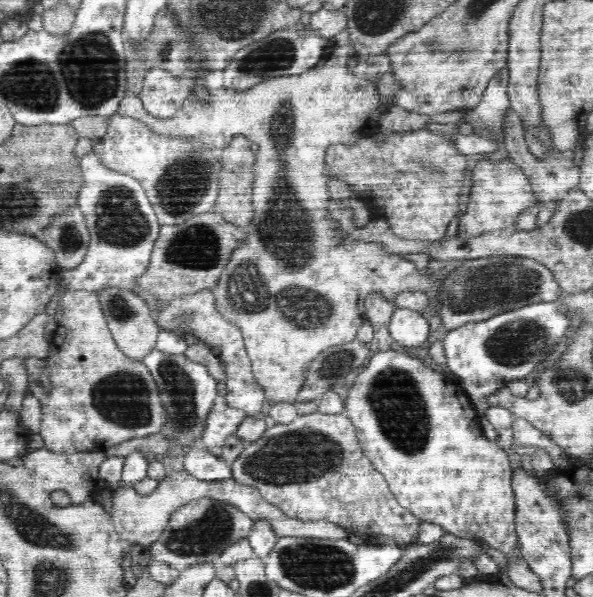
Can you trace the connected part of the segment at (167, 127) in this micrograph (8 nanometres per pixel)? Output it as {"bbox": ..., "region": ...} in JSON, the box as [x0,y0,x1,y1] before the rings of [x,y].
{"bbox":[118,42,448,406],"region":[[[348,42],[345,46],[336,46],[332,50],[328,50],[321,57],[321,60],[312,69],[308,69],[307,72],[300,73],[298,76],[280,76],[274,77],[274,80],[260,81],[259,84],[252,85],[250,89],[236,90],[218,88],[218,90],[210,90],[207,88],[207,93],[204,95],[202,101],[198,101],[195,98],[195,94],[190,94],[188,98],[182,103],[182,108],[174,114],[174,118],[157,118],[156,116],[150,115],[142,104],[142,101],[138,96],[132,94],[132,92],[126,90],[125,97],[120,102],[118,114],[120,116],[128,116],[129,118],[136,118],[143,124],[146,124],[150,130],[156,132],[156,134],[164,133],[171,137],[187,137],[190,139],[202,140],[202,143],[207,145],[210,149],[221,148],[223,149],[233,138],[242,134],[252,140],[254,144],[258,144],[259,149],[256,154],[256,162],[254,166],[254,185],[253,185],[253,196],[252,205],[254,205],[254,218],[250,224],[246,224],[244,228],[245,232],[248,233],[248,238],[244,242],[244,246],[240,246],[226,263],[224,272],[219,276],[215,286],[213,287],[214,300],[217,305],[218,312],[225,317],[227,321],[233,322],[238,328],[242,328],[242,336],[245,340],[245,349],[248,353],[248,358],[253,366],[254,377],[258,381],[258,384],[262,385],[266,395],[267,406],[278,404],[281,402],[295,403],[297,402],[298,392],[306,382],[306,375],[308,374],[308,368],[320,352],[325,351],[327,348],[336,346],[337,344],[344,344],[351,340],[357,339],[358,330],[360,326],[366,320],[365,318],[365,298],[370,293],[380,293],[386,300],[394,302],[396,295],[402,291],[422,291],[423,293],[428,292],[428,289],[432,287],[432,284],[436,282],[436,276],[443,268],[446,268],[448,263],[446,260],[434,260],[430,258],[427,265],[426,274],[422,275],[418,271],[418,268],[407,259],[403,259],[400,255],[392,254],[391,252],[384,252],[380,250],[377,245],[371,243],[348,243],[338,242],[339,238],[346,236],[345,232],[340,230],[332,230],[331,223],[328,222],[327,218],[327,206],[326,202],[331,199],[330,193],[328,192],[329,177],[326,176],[326,170],[328,165],[326,164],[326,153],[330,144],[348,144],[353,145],[360,139],[369,139],[374,134],[379,132],[379,120],[384,115],[383,102],[380,102],[378,98],[379,93],[376,90],[376,82],[368,80],[366,76],[356,76],[348,70],[348,58],[350,58],[350,48],[354,46],[354,42]]]}

